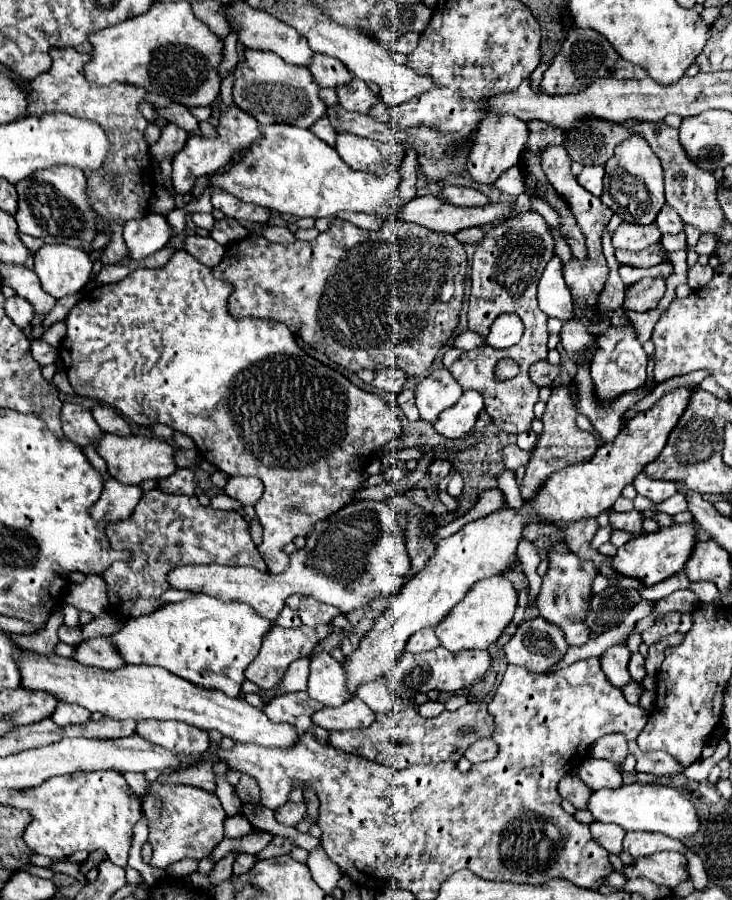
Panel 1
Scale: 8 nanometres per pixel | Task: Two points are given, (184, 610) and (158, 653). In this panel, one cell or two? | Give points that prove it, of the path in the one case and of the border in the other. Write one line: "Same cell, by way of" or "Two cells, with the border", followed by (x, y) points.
Same cell, by way of (161, 625)

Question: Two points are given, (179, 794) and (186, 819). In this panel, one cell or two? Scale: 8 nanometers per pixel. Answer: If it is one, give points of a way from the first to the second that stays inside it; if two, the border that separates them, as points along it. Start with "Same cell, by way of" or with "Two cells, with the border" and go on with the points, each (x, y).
Same cell, by way of (182, 807)

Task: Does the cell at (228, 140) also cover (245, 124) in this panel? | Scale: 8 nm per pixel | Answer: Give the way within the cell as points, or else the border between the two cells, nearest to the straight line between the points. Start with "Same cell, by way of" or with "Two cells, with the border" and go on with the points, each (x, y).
Same cell, by way of (239, 141)

